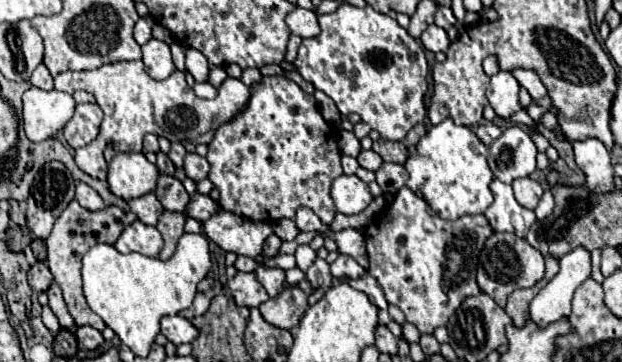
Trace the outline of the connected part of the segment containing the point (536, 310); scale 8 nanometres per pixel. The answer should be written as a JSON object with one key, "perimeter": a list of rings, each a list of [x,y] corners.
{"perimeter":[[[576,247],[560,259],[560,271],[548,285],[532,299],[530,317],[538,327],[546,327],[560,317],[570,315],[570,301],[580,283],[590,279],[592,261],[584,247]]]}

